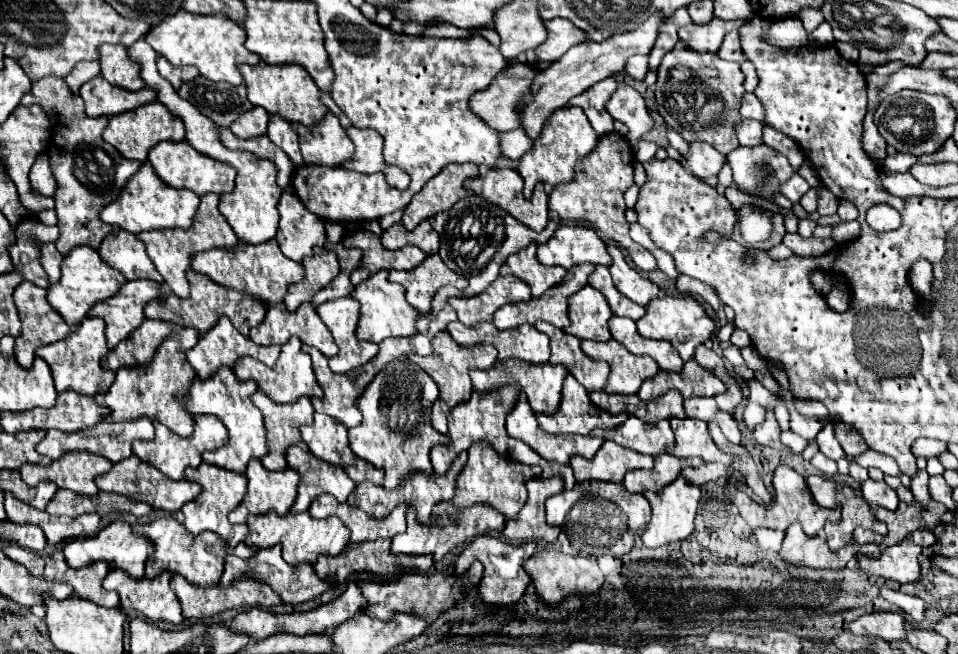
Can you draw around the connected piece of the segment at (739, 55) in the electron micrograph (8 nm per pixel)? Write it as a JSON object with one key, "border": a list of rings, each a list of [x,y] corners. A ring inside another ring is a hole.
{"border":[[[732,30],[724,36],[724,42],[718,50],[718,56],[724,60],[730,60],[730,62],[738,62],[738,64],[742,64],[746,60],[746,56],[740,48],[740,32],[738,30]]]}

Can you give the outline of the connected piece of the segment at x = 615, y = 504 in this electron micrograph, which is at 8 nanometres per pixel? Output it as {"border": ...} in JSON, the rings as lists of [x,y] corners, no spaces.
{"border":[[[582,482],[572,490],[548,498],[546,518],[548,524],[558,524],[576,548],[590,552],[592,556],[624,556],[632,550],[636,536],[640,536],[648,526],[650,504],[642,494],[632,494],[622,484]]]}

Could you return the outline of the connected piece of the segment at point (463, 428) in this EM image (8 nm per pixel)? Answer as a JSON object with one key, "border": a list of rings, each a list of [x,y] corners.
{"border":[[[508,384],[508,386],[500,386],[500,388],[494,388],[494,390],[488,390],[488,392],[472,392],[472,398],[460,406],[456,406],[456,410],[450,410],[448,414],[448,438],[450,442],[448,444],[436,444],[432,450],[430,450],[430,460],[432,460],[432,466],[434,466],[434,472],[438,474],[444,474],[448,470],[448,466],[452,464],[452,460],[468,450],[474,442],[480,442],[480,440],[486,440],[494,446],[494,450],[508,458],[508,460],[518,460],[518,462],[524,462],[524,464],[530,464],[530,466],[542,466],[542,468],[548,468],[548,462],[544,462],[544,458],[540,458],[540,454],[536,454],[528,444],[520,442],[520,440],[512,440],[512,436],[508,436],[506,432],[506,416],[508,412],[514,407],[514,400],[520,392],[520,386],[516,384]]]}

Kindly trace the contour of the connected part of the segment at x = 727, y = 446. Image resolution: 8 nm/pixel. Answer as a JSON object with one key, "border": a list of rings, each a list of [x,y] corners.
{"border":[[[715,423],[708,424],[709,432],[712,437],[719,437],[719,448],[726,454],[734,457],[734,466],[736,470],[746,478],[748,486],[754,490],[754,494],[764,502],[764,504],[770,504],[772,502],[772,496],[770,492],[766,490],[764,482],[762,482],[762,476],[752,460],[752,456],[747,449],[741,444],[727,443],[724,434],[721,429]]]}

